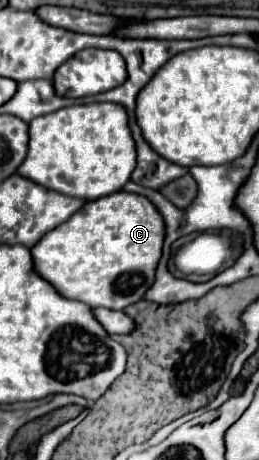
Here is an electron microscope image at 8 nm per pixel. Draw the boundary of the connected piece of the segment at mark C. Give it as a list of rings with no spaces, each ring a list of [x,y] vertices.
[[[115,192],[95,202],[87,202],[79,212],[75,212],[67,222],[47,232],[37,246],[33,246],[31,254],[35,260],[37,272],[51,282],[61,296],[77,298],[91,308],[105,306],[111,310],[123,310],[143,298],[143,294],[151,288],[155,280],[155,270],[161,258],[165,240],[165,222],[159,210],[141,194]]]

